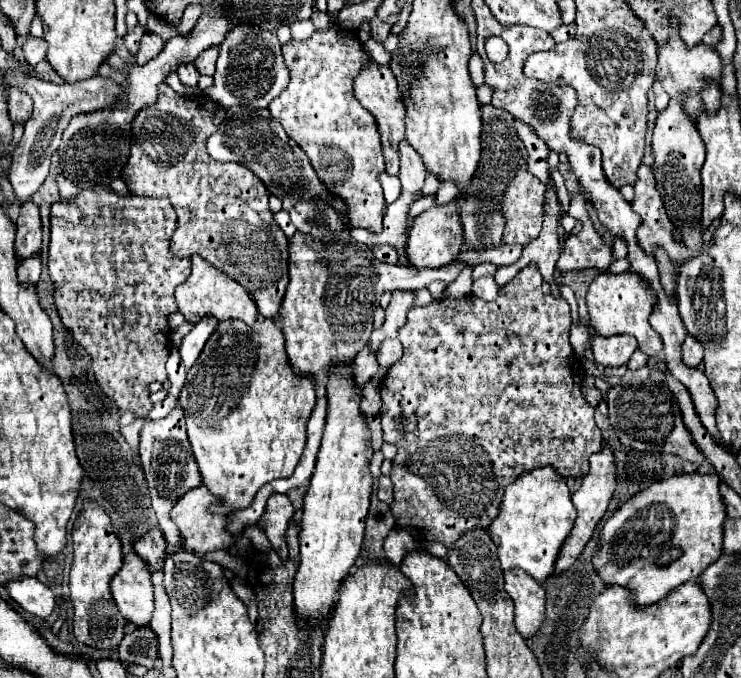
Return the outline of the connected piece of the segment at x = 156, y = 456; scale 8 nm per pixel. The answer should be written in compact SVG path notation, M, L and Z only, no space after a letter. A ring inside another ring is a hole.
M175 408L171 410L163 420L147 422L141 430L141 466L149 484L149 494L153 500L153 510L159 520L159 528L167 542L167 554L175 550L183 550L183 536L179 536L179 528L175 528L171 520L171 508L175 506L175 500L189 492L191 488L199 488L203 484L199 476L199 466L195 464L195 456L191 452L191 444L187 440L185 424L183 424L183 410Z

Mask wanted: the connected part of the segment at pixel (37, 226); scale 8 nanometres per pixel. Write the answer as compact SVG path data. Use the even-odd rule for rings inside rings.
M33 202L21 204L19 218L17 218L17 236L15 236L15 252L19 262L27 256L33 256L41 250L42 224L39 220L39 208Z

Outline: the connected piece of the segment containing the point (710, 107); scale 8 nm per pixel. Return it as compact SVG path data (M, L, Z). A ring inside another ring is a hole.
M709 86L709 88L705 88L703 90L703 104L705 104L705 108L707 108L707 112L715 112L717 108L719 108L719 96L721 96L721 92L719 92L719 88L717 86Z

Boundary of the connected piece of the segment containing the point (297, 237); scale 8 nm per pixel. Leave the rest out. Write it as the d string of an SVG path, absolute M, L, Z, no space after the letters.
M345 228L333 240L315 240L315 244L307 244L303 240L303 232L295 232L289 238L289 284L283 296L283 304L279 308L279 316L283 322L285 334L285 350L289 362L299 372L311 372L315 376L327 376L329 368L335 364L349 364L357 352L367 344L373 330L373 312L379 308L379 298L385 290L407 290L407 288L425 288L429 282L441 280L451 284L461 272L461 262L455 260L443 268L407 268L379 262L373 256L373 250L361 242L355 242Z

